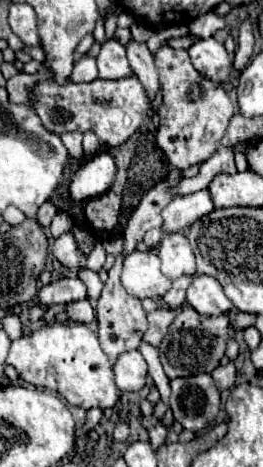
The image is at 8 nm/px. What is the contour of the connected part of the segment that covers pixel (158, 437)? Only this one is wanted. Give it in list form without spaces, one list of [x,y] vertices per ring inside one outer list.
[[[167,411],[163,415],[163,419],[149,429],[149,441],[151,441],[153,449],[159,449],[165,443],[165,437],[167,437],[167,431],[171,425],[173,425],[173,415],[171,415],[171,411]]]

